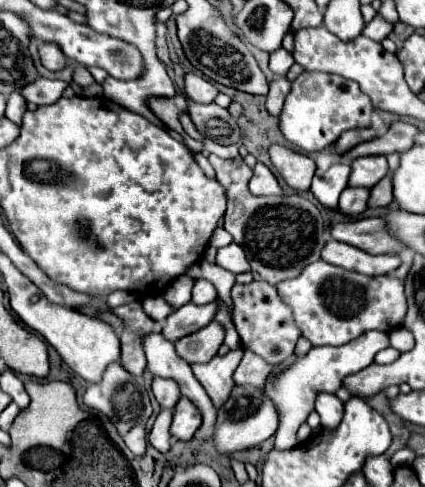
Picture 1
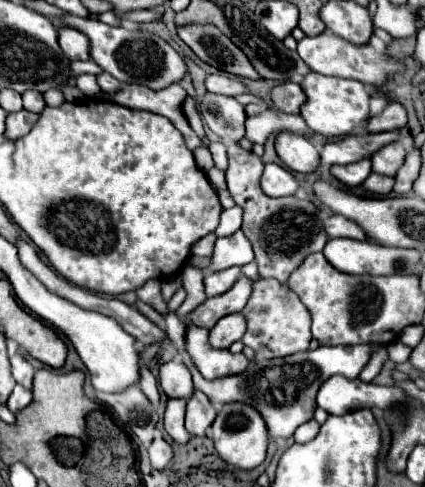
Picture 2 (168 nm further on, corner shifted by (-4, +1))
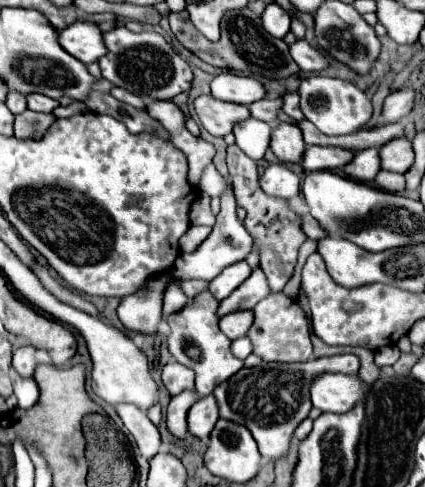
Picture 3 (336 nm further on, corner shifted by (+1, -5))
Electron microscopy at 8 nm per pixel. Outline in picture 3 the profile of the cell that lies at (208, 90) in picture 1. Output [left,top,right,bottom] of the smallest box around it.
[211,72,265,106]

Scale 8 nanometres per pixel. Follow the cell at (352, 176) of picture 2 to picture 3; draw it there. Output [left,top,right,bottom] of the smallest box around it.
[343,148,381,182]

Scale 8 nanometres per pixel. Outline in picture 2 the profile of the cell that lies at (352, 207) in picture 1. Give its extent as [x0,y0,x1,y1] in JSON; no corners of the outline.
[362,174,394,196]

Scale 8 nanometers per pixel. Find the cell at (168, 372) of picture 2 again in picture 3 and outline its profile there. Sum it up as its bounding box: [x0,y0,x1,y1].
[161,360,195,396]

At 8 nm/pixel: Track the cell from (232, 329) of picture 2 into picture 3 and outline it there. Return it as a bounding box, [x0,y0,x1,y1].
[219,310,253,340]

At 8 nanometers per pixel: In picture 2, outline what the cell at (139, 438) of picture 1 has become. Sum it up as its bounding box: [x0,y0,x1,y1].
[148,438,174,470]

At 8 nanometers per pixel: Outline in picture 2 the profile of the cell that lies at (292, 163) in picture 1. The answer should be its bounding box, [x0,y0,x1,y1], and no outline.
[276,130,320,172]

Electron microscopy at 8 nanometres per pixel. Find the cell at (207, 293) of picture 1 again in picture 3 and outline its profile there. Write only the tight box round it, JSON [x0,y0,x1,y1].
[209,262,251,300]

